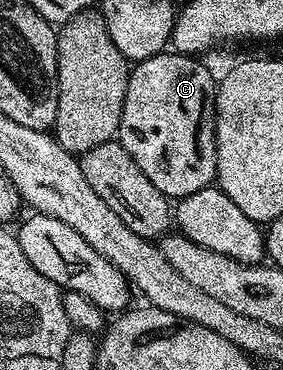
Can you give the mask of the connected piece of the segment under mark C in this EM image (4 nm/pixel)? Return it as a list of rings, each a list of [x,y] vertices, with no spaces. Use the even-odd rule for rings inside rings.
[[[164,50],[157,53],[153,58],[138,61],[138,63],[130,69],[131,77],[127,83],[125,106],[121,114],[117,139],[126,152],[133,158],[133,162],[137,162],[137,166],[141,166],[145,178],[149,178],[149,182],[153,182],[153,186],[157,186],[157,190],[161,190],[164,196],[168,198],[182,198],[189,194],[197,194],[197,190],[210,188],[216,183],[217,142],[215,141],[215,89],[217,87],[217,80],[216,77],[211,77],[210,70],[199,60],[202,59],[196,58],[191,54],[184,54],[174,50]]]

